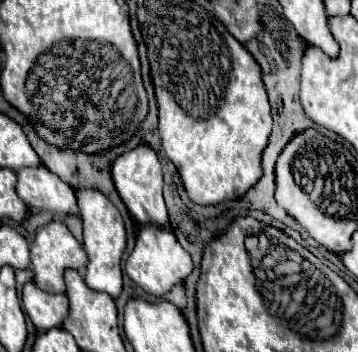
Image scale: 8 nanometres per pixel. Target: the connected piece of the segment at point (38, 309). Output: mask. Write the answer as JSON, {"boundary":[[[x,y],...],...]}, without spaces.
{"boundary":[[[32,281],[22,289],[22,305],[38,331],[60,327],[68,313],[68,299],[64,295],[50,295]]]}

